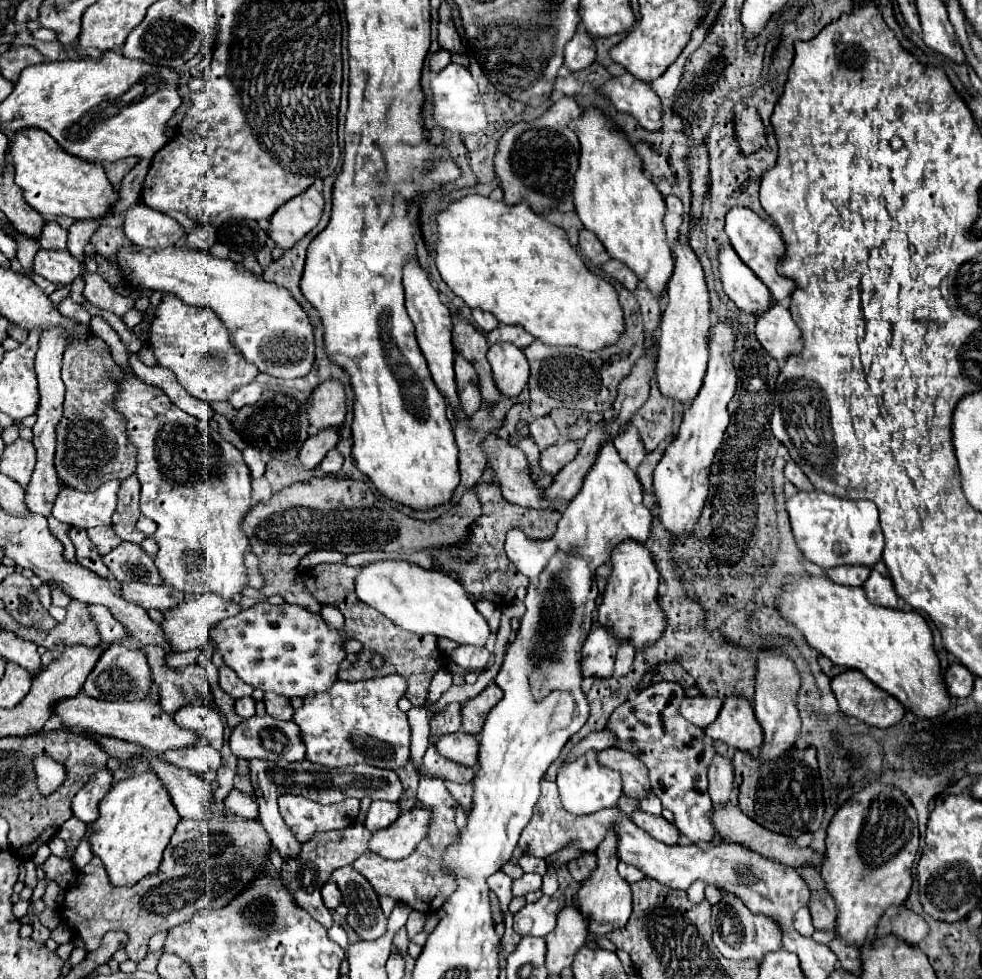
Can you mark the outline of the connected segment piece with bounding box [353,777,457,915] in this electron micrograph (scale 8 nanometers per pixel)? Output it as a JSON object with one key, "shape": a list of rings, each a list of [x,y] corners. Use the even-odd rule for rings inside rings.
{"shape":[[[421,777],[415,807],[427,807],[427,811],[431,811],[431,821],[427,825],[429,827],[427,837],[405,859],[385,861],[381,857],[377,859],[377,855],[373,855],[373,853],[363,853],[353,863],[353,869],[359,871],[373,885],[377,895],[391,895],[397,903],[407,903],[411,909],[421,911],[425,915],[437,913],[441,909],[441,905],[445,903],[445,899],[455,889],[453,881],[441,873],[441,855],[443,855],[445,847],[449,843],[453,843],[453,839],[457,835],[457,827],[455,827],[455,819],[453,819],[455,805],[457,805],[457,801],[451,797],[451,793],[447,791],[447,787],[441,779]]]}

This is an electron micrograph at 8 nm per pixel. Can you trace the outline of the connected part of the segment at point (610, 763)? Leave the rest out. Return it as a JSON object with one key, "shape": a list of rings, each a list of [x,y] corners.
{"shape":[[[617,747],[605,749],[599,753],[599,761],[607,767],[613,767],[623,777],[623,793],[627,797],[645,799],[651,791],[649,787],[649,773],[647,767],[637,759],[635,755],[629,755],[629,751],[621,751]]]}

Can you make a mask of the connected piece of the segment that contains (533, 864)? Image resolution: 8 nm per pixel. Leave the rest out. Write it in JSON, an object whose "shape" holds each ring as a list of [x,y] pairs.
{"shape":[[[524,853],[518,859],[518,864],[525,873],[534,872],[539,873],[540,875],[545,875],[547,873],[547,864],[544,860],[545,859],[533,857],[532,855],[527,855],[527,853]]]}

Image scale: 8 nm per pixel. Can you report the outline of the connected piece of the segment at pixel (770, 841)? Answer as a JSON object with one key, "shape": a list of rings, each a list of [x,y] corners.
{"shape":[[[733,795],[731,803],[725,805],[723,809],[713,809],[713,825],[715,829],[729,841],[733,843],[739,843],[739,845],[745,845],[753,851],[759,851],[761,855],[769,857],[769,859],[775,859],[775,861],[781,861],[789,867],[799,867],[799,865],[811,865],[811,857],[813,857],[813,851],[807,847],[807,849],[797,849],[797,847],[791,847],[791,839],[785,837],[785,835],[777,835],[777,833],[771,833],[767,829],[763,829],[761,825],[757,825],[753,819],[749,819],[745,813],[741,813],[739,805],[737,805],[737,797]]]}

